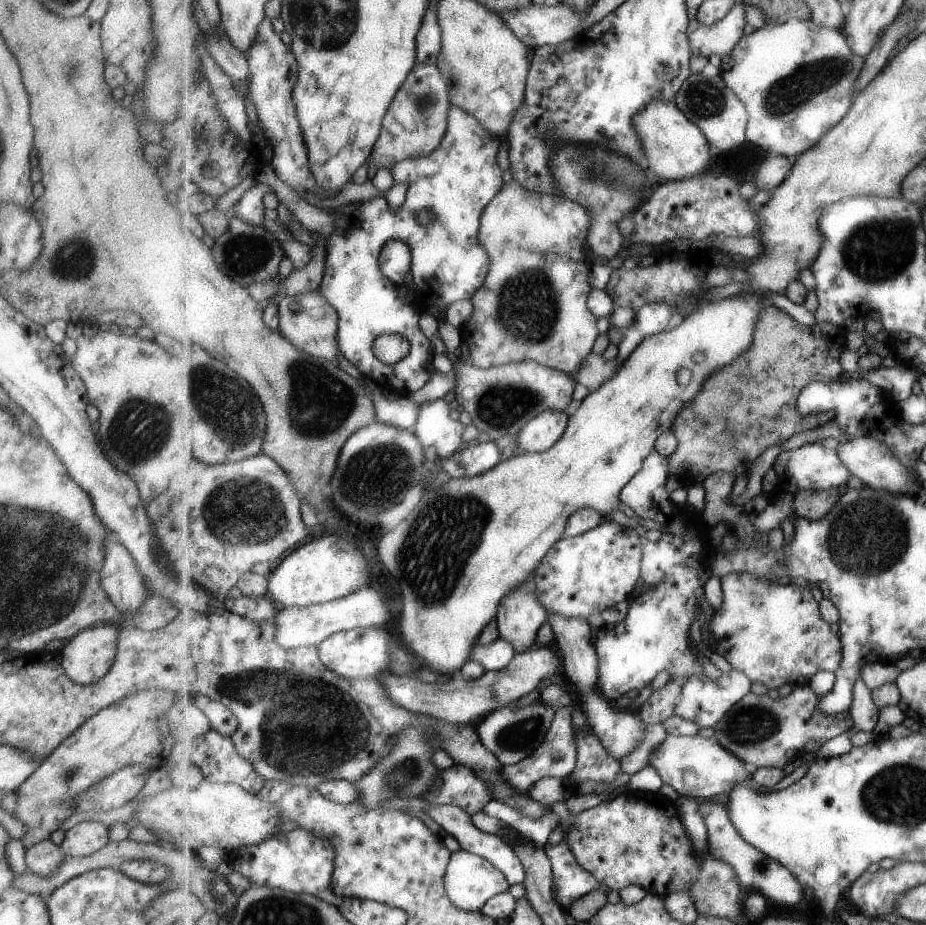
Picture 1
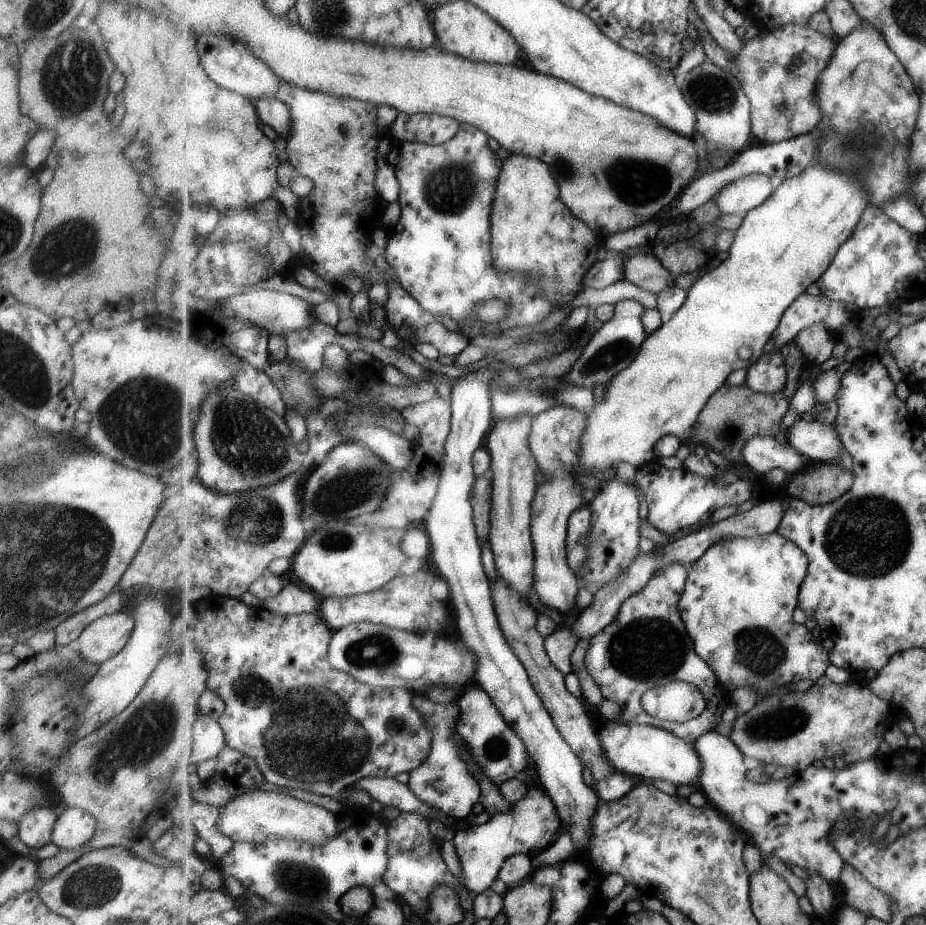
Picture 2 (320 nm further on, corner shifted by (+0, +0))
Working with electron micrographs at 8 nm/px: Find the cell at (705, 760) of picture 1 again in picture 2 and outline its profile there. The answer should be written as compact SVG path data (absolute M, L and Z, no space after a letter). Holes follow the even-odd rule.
M600 719L597 724L602 747L617 771L631 775L638 781L667 780L676 787L683 784L698 787L703 761L695 744L689 744L676 734L653 725Z

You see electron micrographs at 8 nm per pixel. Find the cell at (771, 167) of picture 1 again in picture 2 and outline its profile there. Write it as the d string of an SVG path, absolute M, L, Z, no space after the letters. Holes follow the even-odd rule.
M751 173L727 183L714 196L723 214L746 214L761 206L776 191L765 173Z

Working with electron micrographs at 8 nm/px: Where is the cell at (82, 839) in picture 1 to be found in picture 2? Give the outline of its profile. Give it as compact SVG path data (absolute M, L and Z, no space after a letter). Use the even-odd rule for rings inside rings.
M67 807L55 819L50 842L58 848L74 849L88 841L94 833L96 820L79 807Z

